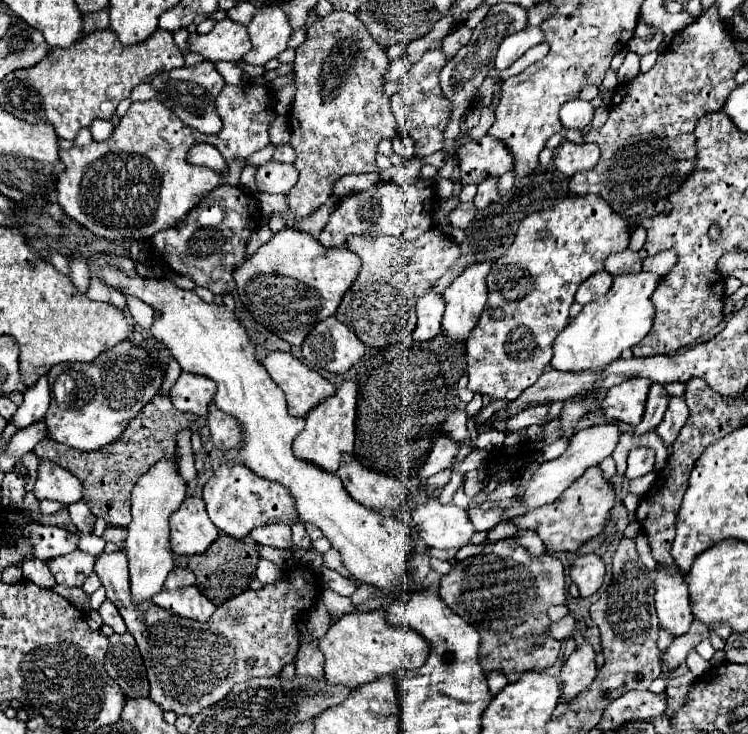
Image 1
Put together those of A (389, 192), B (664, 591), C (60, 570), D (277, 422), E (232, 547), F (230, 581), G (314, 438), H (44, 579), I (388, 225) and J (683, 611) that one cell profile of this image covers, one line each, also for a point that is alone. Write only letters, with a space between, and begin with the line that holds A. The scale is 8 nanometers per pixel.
A I
B J
C
D
E F
G
H

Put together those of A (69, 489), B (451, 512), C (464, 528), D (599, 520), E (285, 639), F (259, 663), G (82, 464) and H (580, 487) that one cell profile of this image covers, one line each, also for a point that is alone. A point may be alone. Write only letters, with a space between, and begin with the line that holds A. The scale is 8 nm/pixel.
A
B C
D H
E F
G

